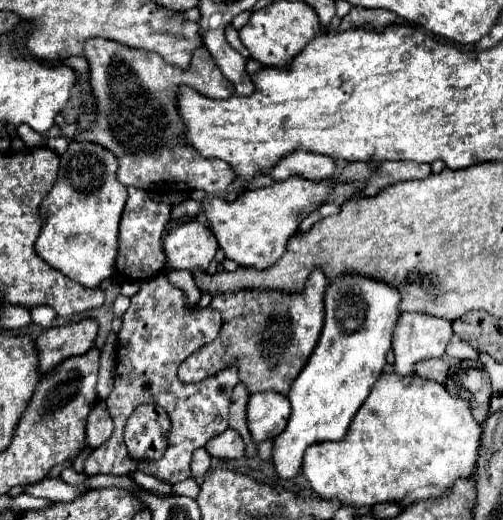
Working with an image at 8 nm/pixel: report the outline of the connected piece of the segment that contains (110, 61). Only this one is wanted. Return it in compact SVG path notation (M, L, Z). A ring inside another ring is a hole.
M87 39L83 43L85 57L89 61L91 69L91 87L97 97L97 113L95 121L89 131L79 135L77 139L89 139L105 149L109 149L117 159L119 159L119 171L117 179L123 185L133 185L139 189L201 189L207 193L219 193L227 189L233 183L233 169L229 169L227 163L219 159L205 159L201 157L193 147L185 145L181 139L181 119L175 107L175 93L181 85L189 85L195 91L201 91L201 95L211 97L211 99L227 99L233 95L233 85L223 77L219 67L215 65L213 57L205 47L195 49L191 65L187 69L181 69L177 65L169 65L161 59L161 55L135 49L129 45L121 45L117 41L109 39Z

